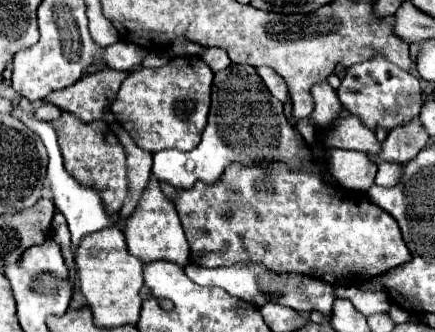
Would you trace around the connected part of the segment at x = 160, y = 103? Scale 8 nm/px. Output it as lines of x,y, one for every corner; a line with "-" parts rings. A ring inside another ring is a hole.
180,57
160,69
146,69
138,67
132,71
120,85
116,99
112,103
112,113
116,121
130,133
136,145
148,153
158,153
162,149
180,149
190,151
200,143
202,129
208,121
210,109
210,87
212,87
212,71
210,67
198,57

